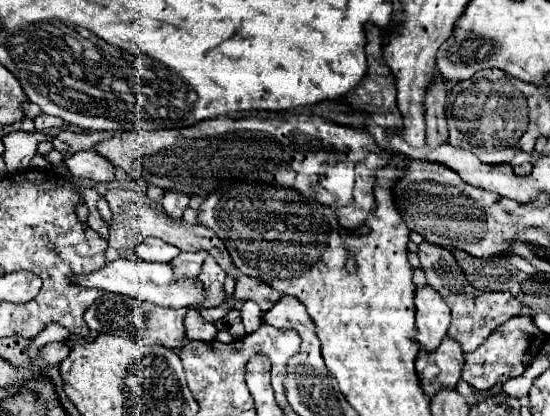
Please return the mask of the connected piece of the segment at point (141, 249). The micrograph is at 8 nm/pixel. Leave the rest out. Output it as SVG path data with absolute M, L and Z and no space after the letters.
M144 238L142 244L138 246L138 256L144 262L172 262L180 250L160 238Z

